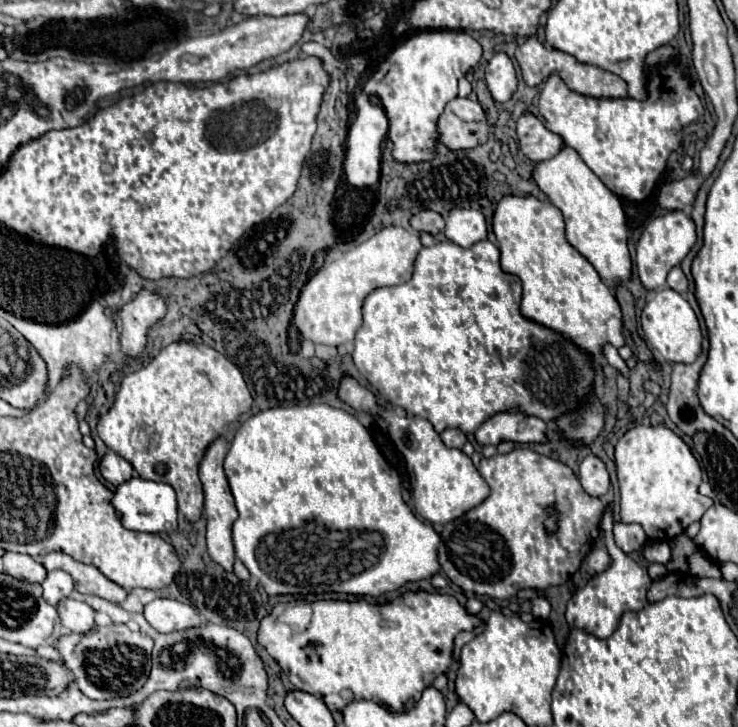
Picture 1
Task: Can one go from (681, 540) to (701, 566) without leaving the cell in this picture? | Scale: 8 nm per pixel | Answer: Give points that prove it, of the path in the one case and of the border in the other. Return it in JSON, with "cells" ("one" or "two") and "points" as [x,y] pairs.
{"cells":"two","points":[[689,572],[687,558],[690,558],[698,549]]}

